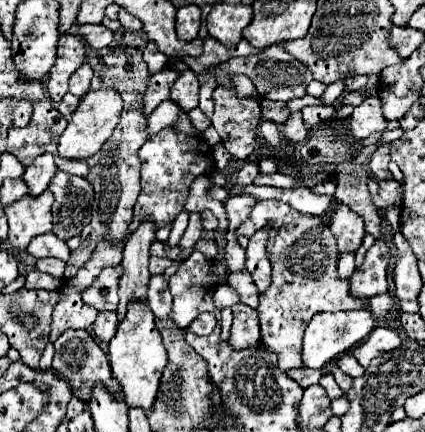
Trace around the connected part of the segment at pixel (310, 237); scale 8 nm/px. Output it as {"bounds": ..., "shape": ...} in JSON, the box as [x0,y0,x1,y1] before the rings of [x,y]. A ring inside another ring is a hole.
{"bounds":[236,201,364,371],"shape":[[[258,201],[248,217],[236,231],[238,235],[252,237],[256,231],[270,227],[268,259],[272,263],[272,285],[260,297],[260,331],[262,343],[278,355],[282,371],[300,369],[302,335],[314,313],[362,309],[364,301],[348,291],[348,279],[338,277],[338,247],[330,227],[314,215],[302,215],[282,201]]]}

